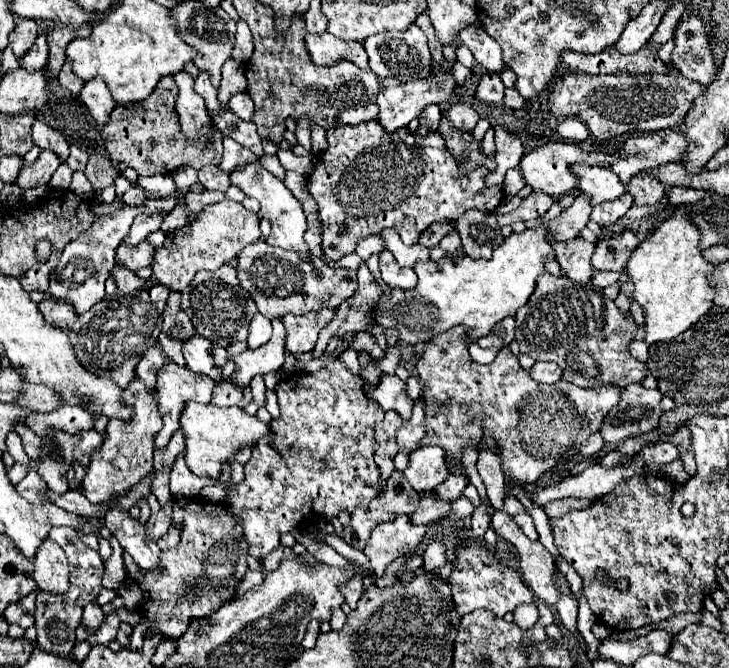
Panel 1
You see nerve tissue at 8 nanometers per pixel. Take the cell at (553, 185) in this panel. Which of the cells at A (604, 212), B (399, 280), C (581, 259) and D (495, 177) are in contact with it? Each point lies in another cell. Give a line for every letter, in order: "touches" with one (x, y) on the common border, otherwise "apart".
A: apart
B: apart
C: apart
D: touches (520, 158)

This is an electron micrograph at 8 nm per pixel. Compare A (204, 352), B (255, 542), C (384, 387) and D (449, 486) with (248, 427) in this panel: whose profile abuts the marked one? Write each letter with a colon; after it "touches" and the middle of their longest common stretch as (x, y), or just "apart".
A: apart
B: touches (265, 437)
C: apart
D: apart

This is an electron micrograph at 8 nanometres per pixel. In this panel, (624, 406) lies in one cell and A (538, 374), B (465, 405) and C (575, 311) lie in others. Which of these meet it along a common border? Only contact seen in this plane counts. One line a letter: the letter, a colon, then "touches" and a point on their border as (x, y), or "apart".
A: apart
B: touches (610, 410)
C: touches (631, 384)

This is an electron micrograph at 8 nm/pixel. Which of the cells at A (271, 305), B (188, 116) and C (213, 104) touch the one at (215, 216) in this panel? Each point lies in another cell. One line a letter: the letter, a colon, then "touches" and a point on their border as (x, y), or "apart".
A: touches (246, 246)
B: apart
C: apart

